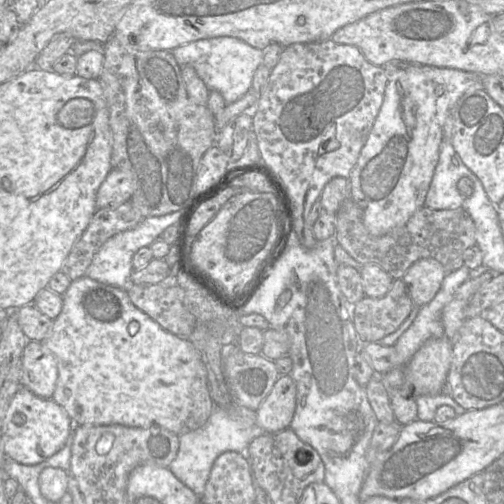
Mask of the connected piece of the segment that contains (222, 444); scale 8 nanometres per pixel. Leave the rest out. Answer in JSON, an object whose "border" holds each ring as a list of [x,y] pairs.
{"border":[[[234,401],[227,408],[215,407],[204,426],[196,430],[184,430],[179,435],[178,453],[168,469],[184,485],[201,497],[218,456],[230,451],[244,454],[252,440],[261,434],[256,419],[256,411]]]}

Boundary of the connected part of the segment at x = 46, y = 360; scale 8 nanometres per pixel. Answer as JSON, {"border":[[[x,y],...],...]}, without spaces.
{"border":[[[28,341],[22,356],[21,385],[36,396],[51,399],[58,379],[57,360],[43,342]]]}

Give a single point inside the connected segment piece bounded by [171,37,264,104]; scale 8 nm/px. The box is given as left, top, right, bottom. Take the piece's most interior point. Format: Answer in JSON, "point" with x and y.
{"point":[226,64]}

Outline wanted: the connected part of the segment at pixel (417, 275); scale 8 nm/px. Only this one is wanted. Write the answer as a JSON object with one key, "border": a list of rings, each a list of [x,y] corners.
{"border":[[[423,258],[409,267],[402,280],[413,303],[422,307],[434,298],[446,274],[440,262],[433,258]]]}

